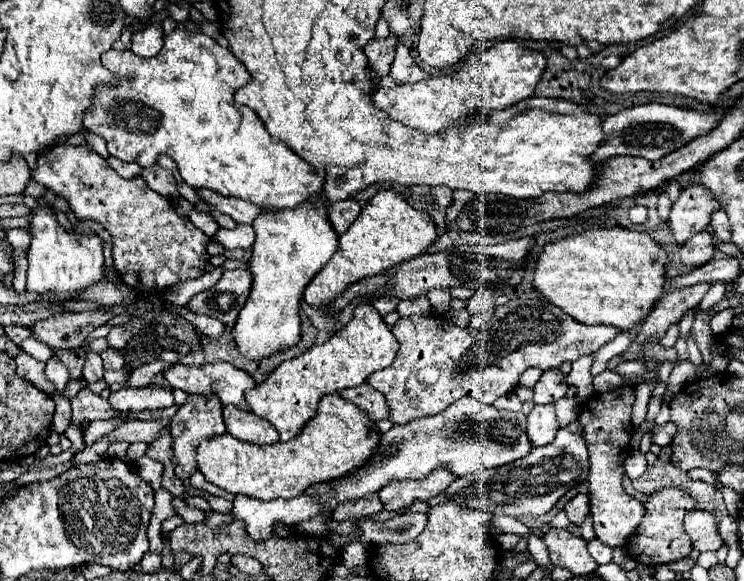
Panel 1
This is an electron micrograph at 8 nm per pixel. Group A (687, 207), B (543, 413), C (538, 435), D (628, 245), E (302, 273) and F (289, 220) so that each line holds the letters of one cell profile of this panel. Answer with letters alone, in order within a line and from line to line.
A
B C
D
E F

